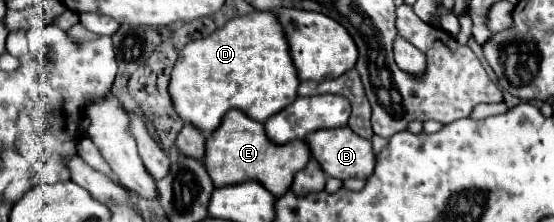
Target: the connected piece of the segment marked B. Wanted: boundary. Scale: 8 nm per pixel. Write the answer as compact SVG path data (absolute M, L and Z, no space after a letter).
M349 127L321 129L317 133L309 133L309 137L305 137L305 141L311 149L311 155L319 161L319 165L323 167L323 171L329 177L337 177L337 179L343 179L343 181L351 179L351 177L367 179L375 169L375 153L371 149L371 141L359 137Z

